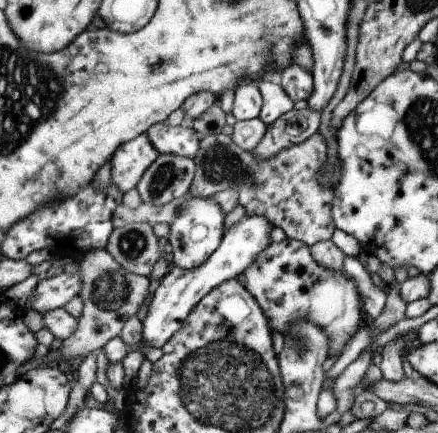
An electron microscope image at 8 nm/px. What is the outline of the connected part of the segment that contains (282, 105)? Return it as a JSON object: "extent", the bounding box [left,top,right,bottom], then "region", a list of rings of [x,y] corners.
{"extent":[257,79,295,124],"region":[[[266,79],[257,83],[264,97],[264,106],[260,118],[267,124],[275,123],[277,119],[293,110],[295,101],[275,79]]]}

